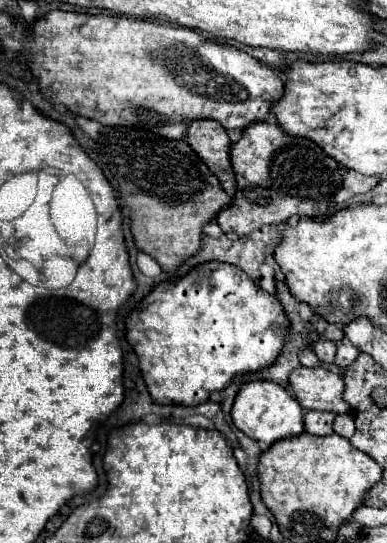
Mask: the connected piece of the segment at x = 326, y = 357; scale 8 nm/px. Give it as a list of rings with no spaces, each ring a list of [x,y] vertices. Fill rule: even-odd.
[[[317,341],[313,345],[313,351],[315,351],[315,355],[319,357],[321,363],[333,363],[335,349],[337,349],[337,345],[333,341]]]

